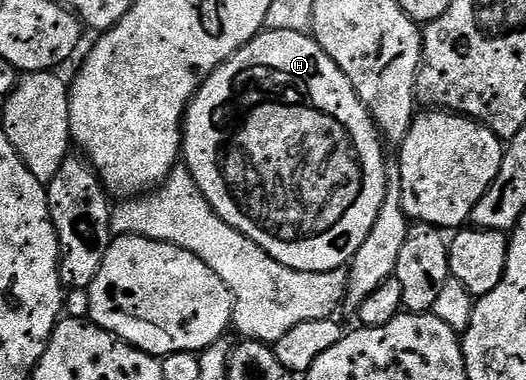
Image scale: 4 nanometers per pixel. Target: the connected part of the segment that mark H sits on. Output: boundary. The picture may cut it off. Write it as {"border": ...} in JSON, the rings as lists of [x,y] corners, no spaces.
{"border":[[[266,29],[253,37],[200,86],[194,100],[186,108],[182,123],[182,157],[185,168],[198,185],[198,190],[206,198],[206,202],[216,211],[216,215],[236,231],[248,235],[252,243],[268,251],[268,255],[284,263],[284,267],[292,267],[305,273],[323,273],[349,266],[356,251],[360,251],[360,243],[368,239],[368,231],[372,231],[386,198],[388,168],[386,169],[386,161],[382,158],[381,144],[383,145],[383,142],[380,140],[378,126],[367,111],[365,103],[356,95],[344,71],[340,71],[338,64],[318,46],[313,36],[296,31]]]}

